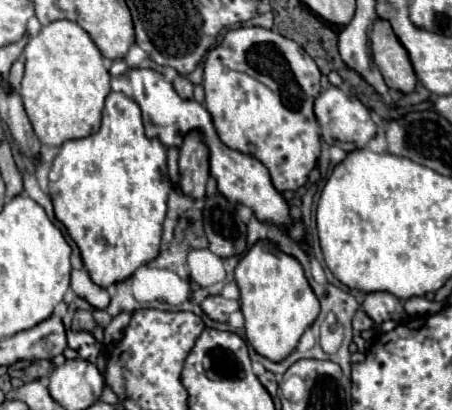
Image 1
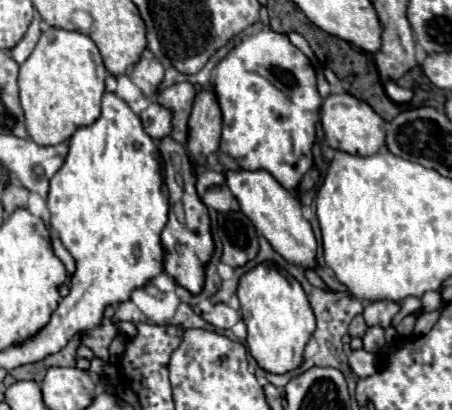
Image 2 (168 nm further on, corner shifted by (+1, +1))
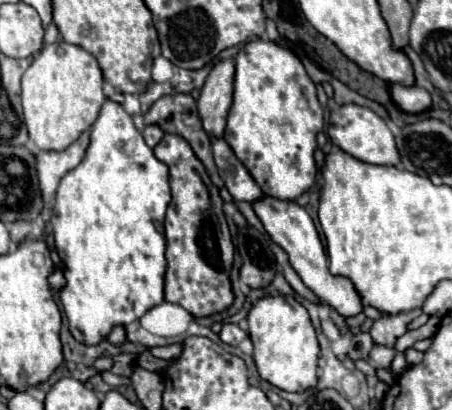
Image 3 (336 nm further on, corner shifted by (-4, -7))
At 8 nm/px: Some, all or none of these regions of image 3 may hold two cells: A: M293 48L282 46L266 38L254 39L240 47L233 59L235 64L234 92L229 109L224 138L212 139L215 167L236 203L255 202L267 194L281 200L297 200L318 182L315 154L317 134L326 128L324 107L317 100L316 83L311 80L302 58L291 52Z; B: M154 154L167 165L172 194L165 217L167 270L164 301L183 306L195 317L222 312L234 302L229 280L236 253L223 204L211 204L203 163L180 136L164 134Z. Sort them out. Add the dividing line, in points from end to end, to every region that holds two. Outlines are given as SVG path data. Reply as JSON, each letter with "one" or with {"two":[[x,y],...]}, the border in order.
{"A":{"two":[[224,138],[224,141],[236,158],[264,192]]},"B":"one"}

